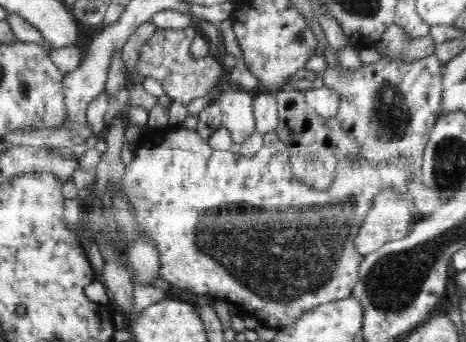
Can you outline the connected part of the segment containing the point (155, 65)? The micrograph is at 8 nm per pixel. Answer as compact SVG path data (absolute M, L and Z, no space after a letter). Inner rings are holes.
M192 26L179 30L157 27L148 41L142 45L136 73L140 78L140 83L146 77L158 79L163 85L164 93L172 101L175 100L185 105L196 97L208 95L214 87L217 87L216 83L222 79L224 65L219 63L219 59L214 53L210 53L206 57L200 57L200 59L192 56L190 44L199 33L198 28Z

